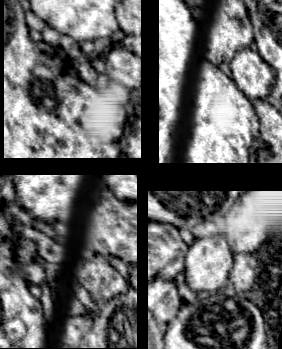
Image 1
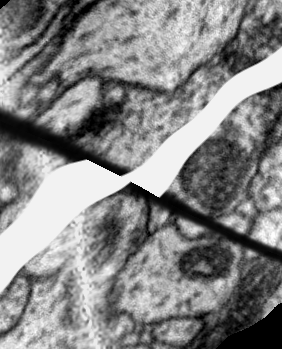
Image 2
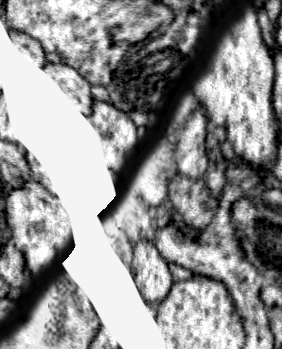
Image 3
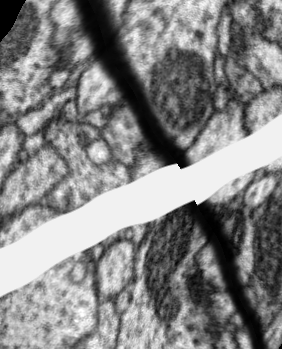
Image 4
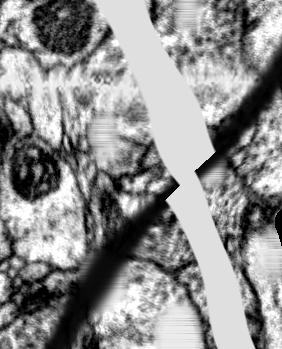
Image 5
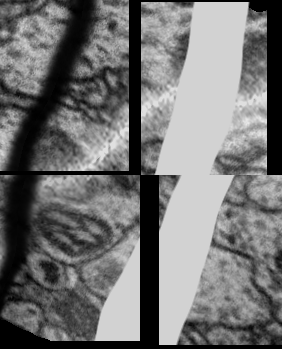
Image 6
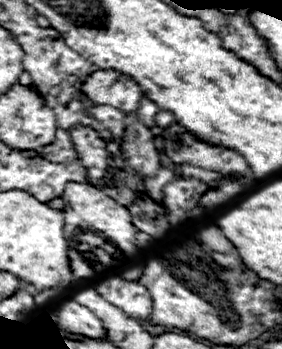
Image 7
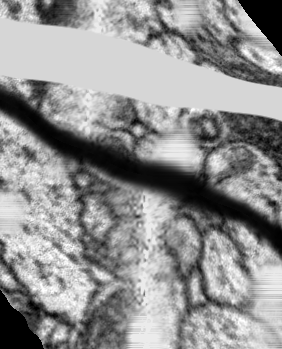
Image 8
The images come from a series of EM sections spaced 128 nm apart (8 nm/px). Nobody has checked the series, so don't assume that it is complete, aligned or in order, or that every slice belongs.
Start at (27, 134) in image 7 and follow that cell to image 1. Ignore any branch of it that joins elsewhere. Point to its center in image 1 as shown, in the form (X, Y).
(252, 75)

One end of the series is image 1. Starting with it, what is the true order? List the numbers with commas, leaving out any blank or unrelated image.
1, 5, 4, 2, 3, 8, 6, 7

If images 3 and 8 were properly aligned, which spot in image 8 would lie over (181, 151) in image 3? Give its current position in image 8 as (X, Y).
(121, 218)

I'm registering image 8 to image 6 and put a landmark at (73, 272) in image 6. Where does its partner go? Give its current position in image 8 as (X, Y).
(223, 148)

